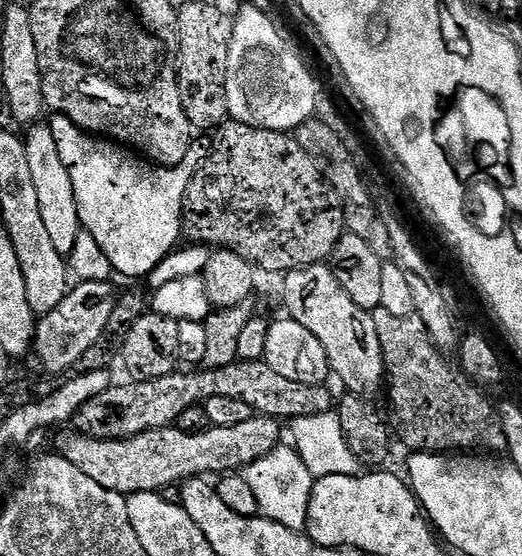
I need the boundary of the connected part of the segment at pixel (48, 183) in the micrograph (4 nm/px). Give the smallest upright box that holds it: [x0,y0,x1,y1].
[24,124,83,259]

